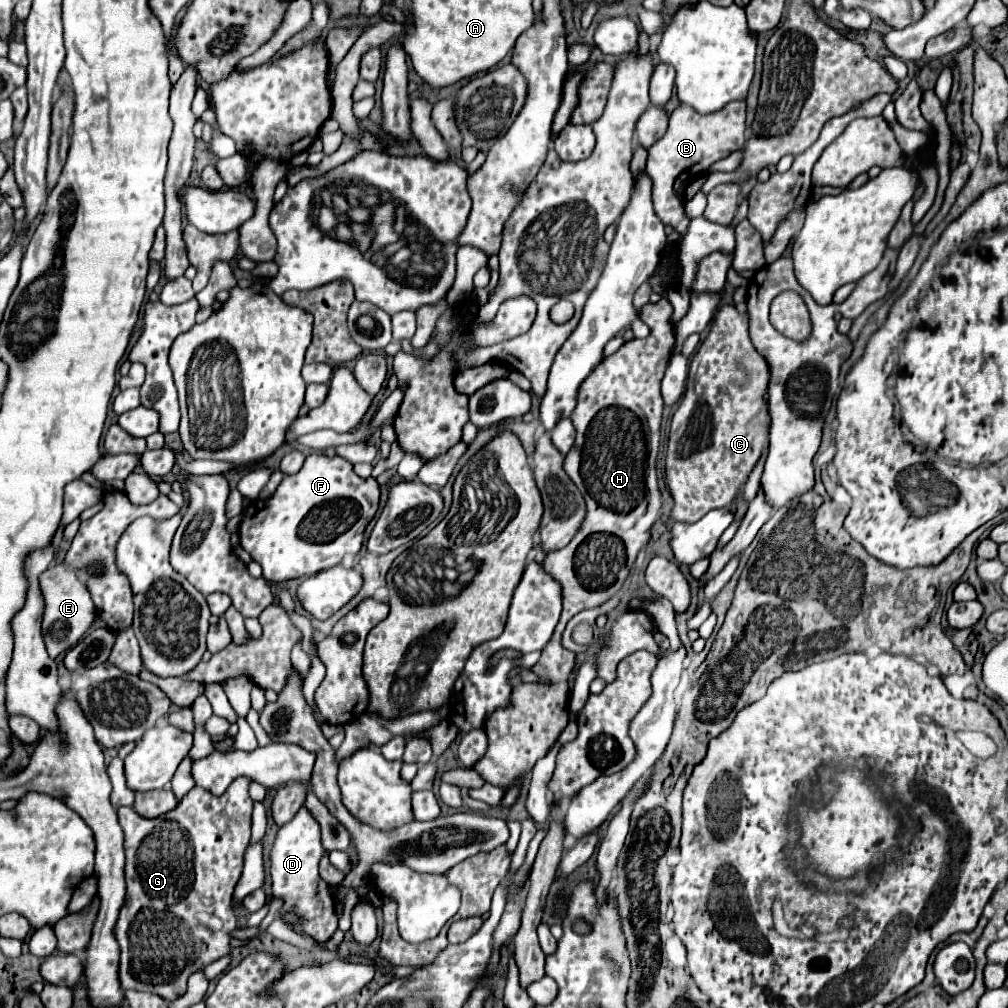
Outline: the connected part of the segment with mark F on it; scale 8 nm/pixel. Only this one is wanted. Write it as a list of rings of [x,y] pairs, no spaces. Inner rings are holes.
[[[310,454],[304,462],[304,466],[298,470],[298,474],[292,474],[292,476],[284,476],[284,480],[280,482],[280,486],[276,488],[276,492],[268,498],[268,500],[252,500],[244,512],[242,512],[242,520],[240,520],[240,528],[238,528],[238,536],[240,536],[240,546],[252,556],[254,562],[258,562],[262,566],[262,572],[264,572],[264,578],[270,580],[270,582],[286,582],[286,580],[296,580],[296,578],[302,578],[302,576],[314,576],[322,570],[328,570],[336,564],[342,562],[342,558],[346,554],[358,554],[360,548],[362,548],[362,542],[364,542],[364,530],[368,526],[368,522],[374,518],[376,510],[378,510],[378,502],[380,502],[380,486],[378,482],[370,476],[368,480],[366,478],[360,478],[354,470],[352,470],[352,464],[346,462],[344,458],[340,456],[326,456],[326,454]]]

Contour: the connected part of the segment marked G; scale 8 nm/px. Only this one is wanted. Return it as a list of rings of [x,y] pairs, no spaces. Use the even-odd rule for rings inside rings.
[[[242,776],[242,778],[236,778],[228,788],[226,788],[226,794],[222,796],[214,796],[210,794],[208,790],[202,790],[200,786],[192,788],[180,802],[174,810],[170,810],[168,814],[156,818],[156,820],[148,820],[148,818],[142,818],[134,812],[134,808],[128,808],[128,806],[122,806],[118,808],[118,820],[120,820],[120,826],[126,834],[126,842],[124,842],[124,848],[126,848],[126,884],[128,884],[128,892],[126,892],[126,902],[120,910],[120,918],[116,922],[116,928],[114,928],[114,934],[116,934],[116,940],[122,948],[122,954],[120,954],[120,982],[122,982],[122,988],[124,990],[144,990],[144,992],[152,992],[152,994],[158,994],[162,996],[166,1002],[172,1002],[176,1000],[178,996],[182,996],[186,992],[186,982],[188,982],[188,976],[198,972],[198,970],[204,970],[210,962],[222,958],[224,954],[230,952],[228,948],[228,942],[230,942],[230,932],[236,930],[236,918],[234,918],[234,912],[232,912],[232,892],[234,892],[234,886],[242,874],[242,856],[244,856],[244,850],[250,842],[250,820],[252,820],[252,798],[248,794],[248,788],[250,788],[252,780]],[[200,912],[210,912],[210,916],[216,916],[220,922],[222,922],[222,928],[220,930],[210,930],[208,926],[200,924]]]

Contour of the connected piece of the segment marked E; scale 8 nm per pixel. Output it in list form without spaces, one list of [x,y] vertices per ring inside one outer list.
[[[52,564],[48,570],[40,574],[38,582],[44,598],[44,612],[42,612],[44,644],[50,658],[58,658],[62,652],[74,648],[78,640],[86,634],[96,616],[96,606],[90,598],[88,588],[78,580],[76,572],[72,568],[66,568],[64,564]]]

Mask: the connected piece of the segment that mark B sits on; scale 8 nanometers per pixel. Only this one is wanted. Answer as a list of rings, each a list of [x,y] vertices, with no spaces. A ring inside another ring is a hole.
[[[730,102],[724,106],[724,110],[718,110],[708,116],[702,116],[694,108],[680,104],[670,116],[666,134],[656,142],[656,146],[648,148],[646,172],[654,182],[652,190],[654,210],[662,220],[662,224],[672,226],[674,232],[678,232],[680,236],[688,232],[690,224],[690,218],[684,212],[684,200],[676,200],[678,192],[682,190],[682,184],[690,180],[690,176],[706,172],[714,162],[744,148],[746,142],[744,120],[746,120],[746,102]],[[682,174],[686,174],[688,178],[682,178]]]

